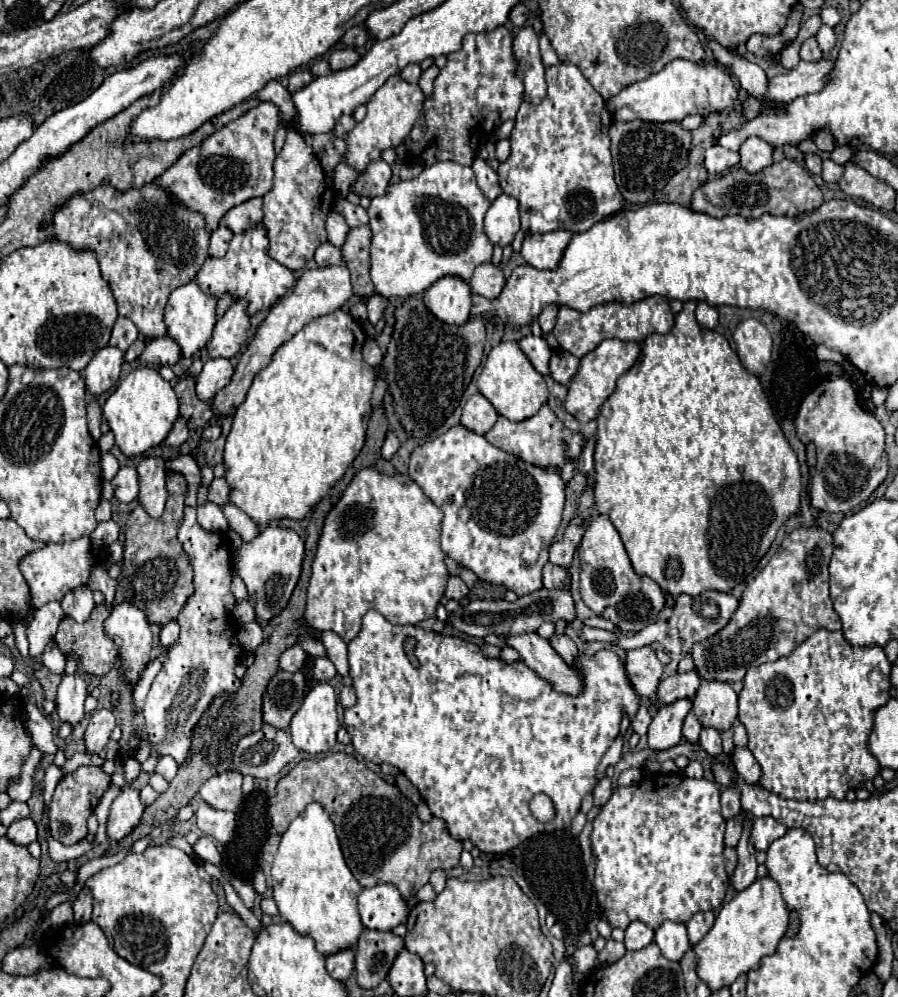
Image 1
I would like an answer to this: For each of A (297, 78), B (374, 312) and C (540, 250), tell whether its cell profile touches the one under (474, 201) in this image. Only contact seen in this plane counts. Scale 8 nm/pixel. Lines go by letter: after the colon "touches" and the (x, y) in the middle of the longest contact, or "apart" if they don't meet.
A: apart
B: touches (381, 295)
C: apart

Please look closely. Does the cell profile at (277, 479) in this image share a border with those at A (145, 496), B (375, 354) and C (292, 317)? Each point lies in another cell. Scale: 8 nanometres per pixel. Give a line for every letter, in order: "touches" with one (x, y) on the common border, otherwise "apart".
A: apart
B: touches (363, 357)
C: touches (277, 349)

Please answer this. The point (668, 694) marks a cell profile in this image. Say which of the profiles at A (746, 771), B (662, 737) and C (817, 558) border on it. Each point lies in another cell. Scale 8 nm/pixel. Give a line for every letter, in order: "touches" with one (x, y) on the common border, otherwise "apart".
A: apart
B: touches (676, 700)
C: touches (698, 675)

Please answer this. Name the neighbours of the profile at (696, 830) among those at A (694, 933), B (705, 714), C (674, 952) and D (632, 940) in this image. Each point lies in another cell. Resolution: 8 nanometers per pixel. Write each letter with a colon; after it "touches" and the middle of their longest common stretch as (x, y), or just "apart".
A: touches (700, 911)
B: apart
C: touches (670, 920)
D: touches (641, 922)

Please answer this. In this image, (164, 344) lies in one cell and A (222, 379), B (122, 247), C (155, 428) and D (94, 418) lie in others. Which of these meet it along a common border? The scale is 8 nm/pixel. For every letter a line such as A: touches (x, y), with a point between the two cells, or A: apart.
A: apart
B: touches (156, 338)
C: touches (146, 365)
D: apart

